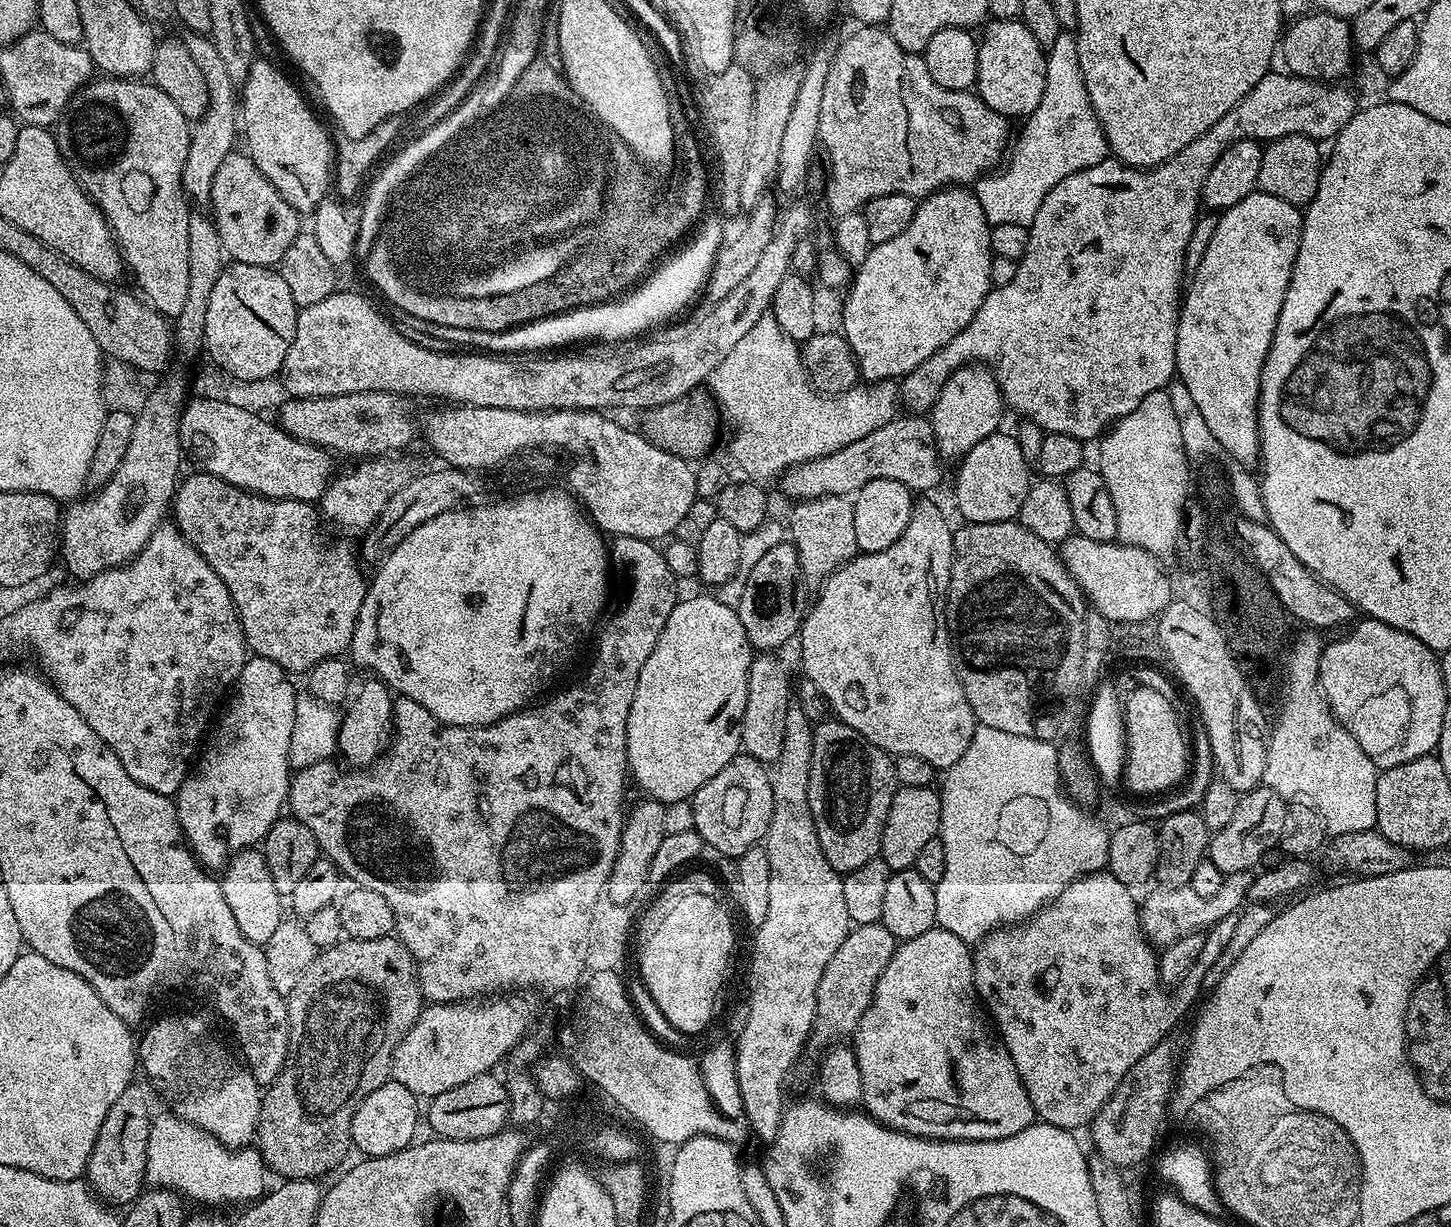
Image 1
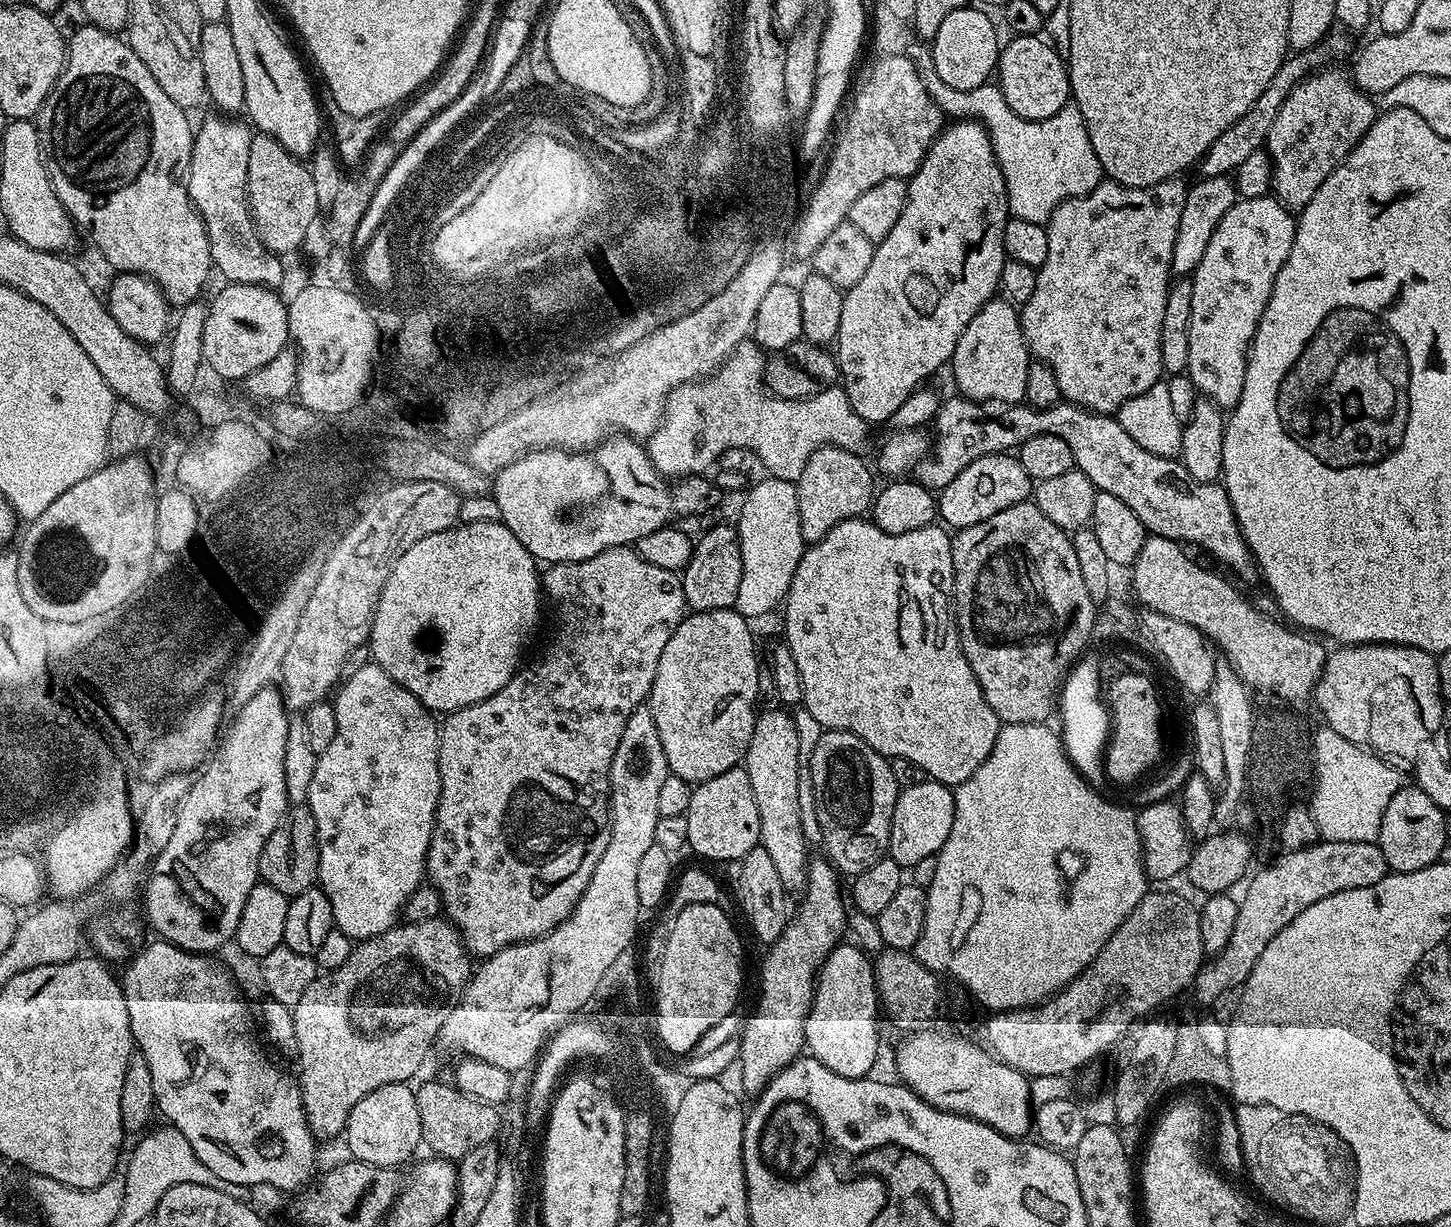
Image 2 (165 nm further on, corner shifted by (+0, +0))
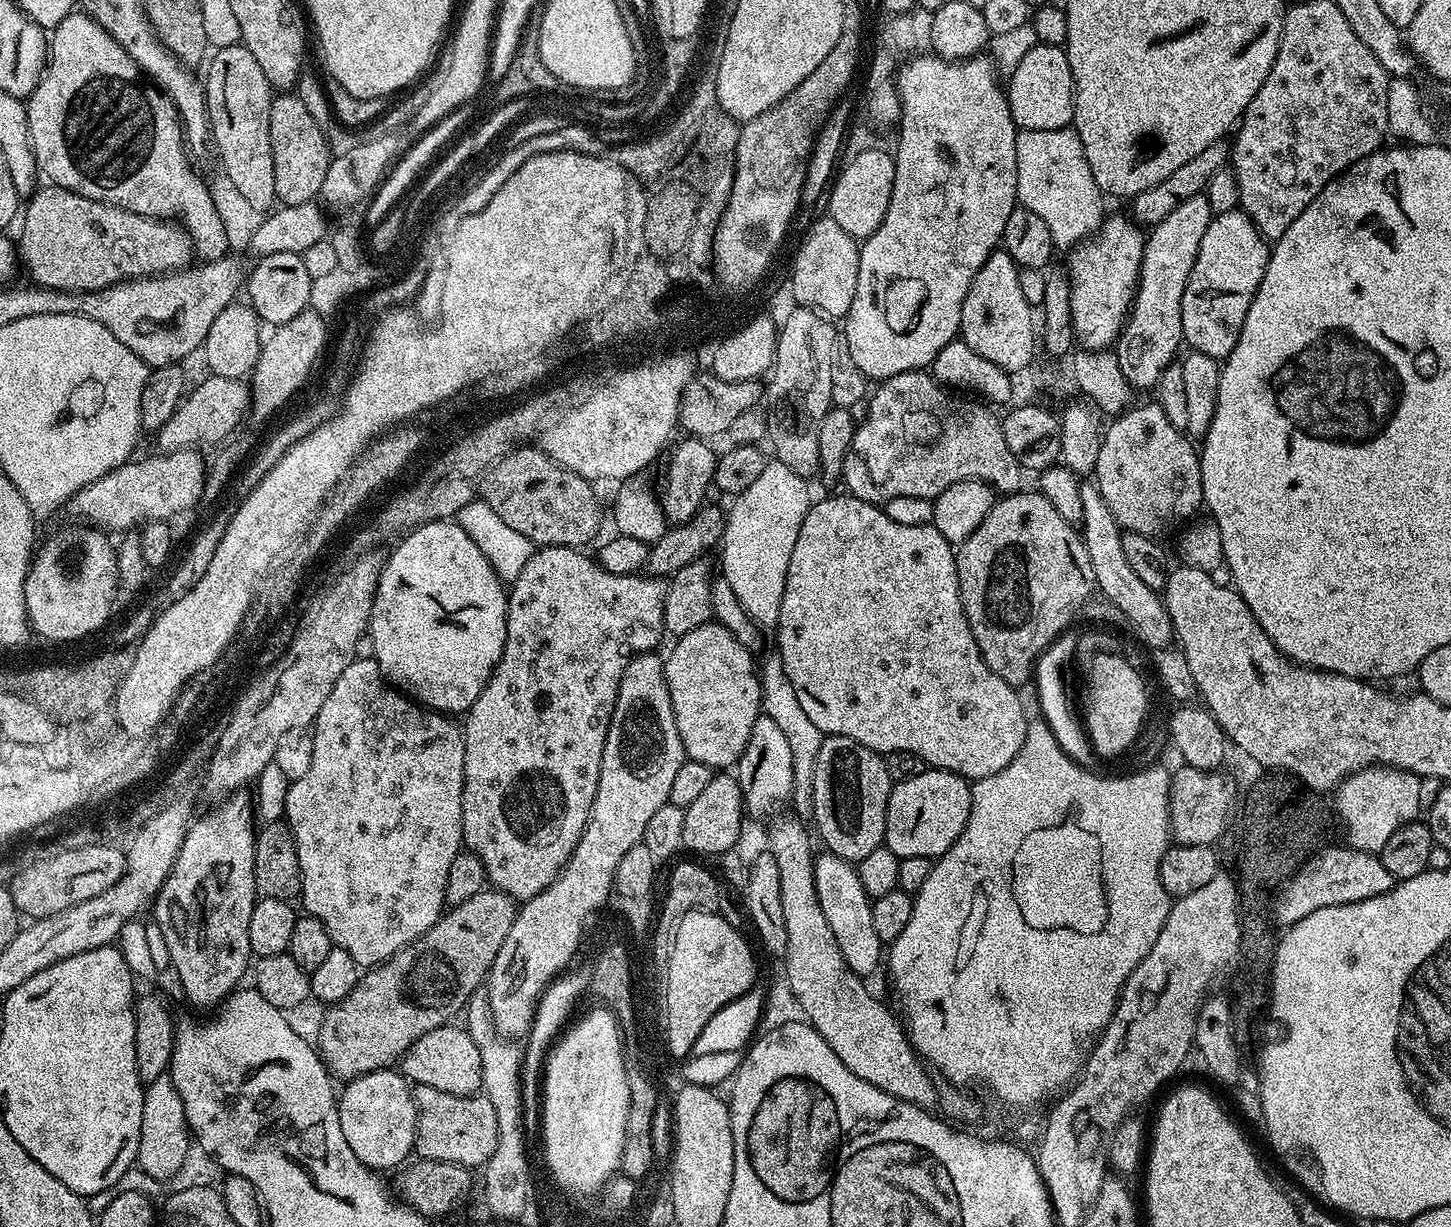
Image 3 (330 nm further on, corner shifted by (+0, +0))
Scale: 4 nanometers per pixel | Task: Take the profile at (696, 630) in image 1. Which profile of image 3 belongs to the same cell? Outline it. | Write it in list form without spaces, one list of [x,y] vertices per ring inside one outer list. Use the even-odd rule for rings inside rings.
[[[715,622],[698,626],[698,630],[690,630],[690,634],[679,637],[673,644],[676,645],[673,646],[672,653],[666,656],[664,660],[664,677],[666,678],[666,686],[670,690],[670,702],[674,710],[674,722],[678,726],[678,734],[682,738],[684,755],[687,759],[694,762],[702,762],[706,766],[713,768],[713,770],[731,769],[739,761],[740,755],[744,752],[746,742],[750,738],[750,730],[754,730],[754,722],[762,715],[762,689],[758,679],[757,665],[752,665],[752,660],[754,660],[753,653],[748,652],[746,646],[742,646],[742,642],[738,642],[738,638],[734,638],[734,634],[730,634],[730,630],[726,630],[726,626]]]

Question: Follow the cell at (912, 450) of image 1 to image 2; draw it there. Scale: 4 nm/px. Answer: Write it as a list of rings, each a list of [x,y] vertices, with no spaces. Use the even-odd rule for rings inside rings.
[[[952,394],[949,400],[941,399],[934,426],[936,441],[933,444],[931,441],[930,451],[921,455],[914,465],[914,479],[924,488],[939,490],[950,486],[950,482],[954,482],[954,478],[958,478],[970,462],[999,452],[1008,454],[1019,450],[1038,434],[1054,434],[1054,438],[1062,438],[1062,442],[1070,446],[1075,471],[1086,474],[1099,491],[1122,498],[1122,502],[1138,514],[1145,533],[1170,538],[1184,546],[1197,544],[1242,579],[1257,579],[1256,561],[1244,540],[1223,483],[1200,484],[1190,478],[1186,466],[1179,459],[1159,456],[1138,446],[1138,442],[1122,430],[1115,415],[1089,412],[1087,408],[1067,402],[1049,408],[1032,408],[1026,402],[983,404]]]

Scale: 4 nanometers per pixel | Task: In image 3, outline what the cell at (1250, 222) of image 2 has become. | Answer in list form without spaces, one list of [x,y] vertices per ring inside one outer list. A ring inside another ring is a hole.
[[[1243,210],[1213,215],[1210,226],[1206,226],[1202,246],[1198,246],[1198,258],[1186,282],[1186,294],[1182,294],[1182,334],[1184,344],[1191,351],[1210,354],[1210,358],[1219,361],[1232,353],[1242,330],[1242,322],[1246,322],[1250,302],[1254,302],[1254,294],[1260,288],[1262,274],[1266,274],[1269,255],[1269,241],[1264,239]]]

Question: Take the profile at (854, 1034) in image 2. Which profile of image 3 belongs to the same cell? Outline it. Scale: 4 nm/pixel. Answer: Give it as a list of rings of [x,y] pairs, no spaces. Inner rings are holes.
[[[827,850],[821,853],[816,856],[814,886],[818,890],[822,914],[826,914],[826,922],[830,922],[830,930],[838,942],[838,950],[842,950],[842,958],[846,958],[846,966],[861,974],[872,972],[882,964],[882,945],[874,931],[872,900],[866,890],[862,890],[862,882],[858,882],[858,874],[849,861]]]

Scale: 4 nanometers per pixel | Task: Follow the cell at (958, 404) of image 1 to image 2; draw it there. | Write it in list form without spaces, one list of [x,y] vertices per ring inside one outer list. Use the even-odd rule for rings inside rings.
[[[993,298],[985,302],[982,310],[970,318],[970,326],[962,330],[954,346],[950,369],[959,395],[977,402],[1010,405],[1024,400],[1029,363],[1030,353],[1020,329],[1017,305],[1003,298]]]

